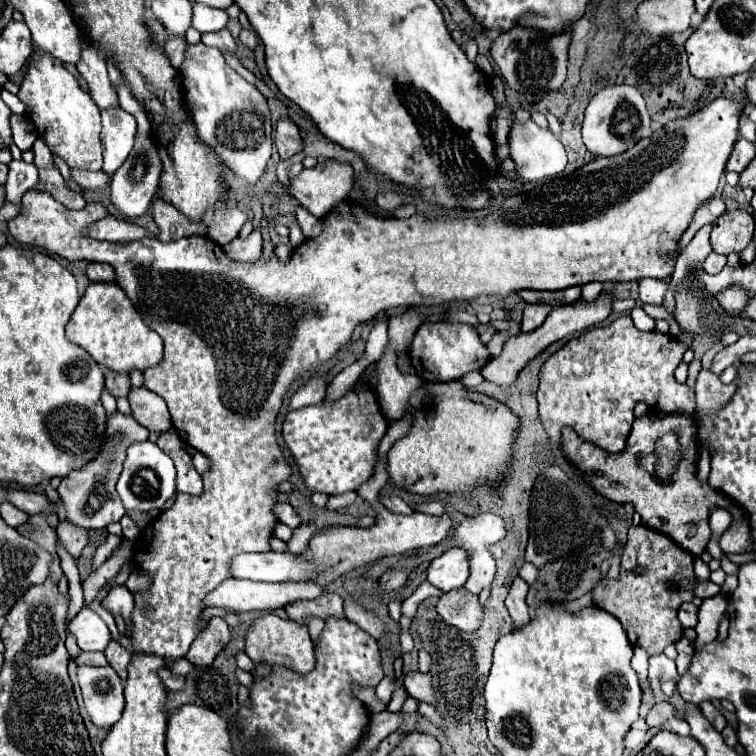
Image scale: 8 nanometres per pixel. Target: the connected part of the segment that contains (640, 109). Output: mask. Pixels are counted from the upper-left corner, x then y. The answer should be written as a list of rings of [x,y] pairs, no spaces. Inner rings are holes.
[[[608,86],[600,90],[588,104],[584,124],[582,124],[582,138],[594,156],[618,156],[630,150],[638,140],[648,138],[650,130],[650,116],[646,110],[646,102],[642,94],[634,86]]]

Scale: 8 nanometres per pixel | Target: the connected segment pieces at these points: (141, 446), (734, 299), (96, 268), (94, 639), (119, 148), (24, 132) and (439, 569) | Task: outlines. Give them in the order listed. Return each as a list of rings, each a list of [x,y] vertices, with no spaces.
[[[138,442],[128,448],[124,470],[118,478],[116,490],[120,494],[120,500],[126,510],[162,510],[164,504],[174,496],[176,492],[176,468],[170,456],[166,456],[154,442]]]
[[[724,288],[718,292],[718,302],[728,314],[740,314],[750,298],[752,292],[748,288]]]
[[[92,262],[92,264],[88,264],[86,274],[92,282],[116,282],[116,274],[114,274],[114,268],[110,264]]]
[[[82,608],[70,622],[70,632],[76,636],[80,650],[104,650],[112,640],[106,622],[90,608]]]
[[[122,108],[102,110],[102,146],[104,146],[104,172],[114,174],[128,158],[136,136],[136,120]]]
[[[22,114],[22,116],[12,116],[12,132],[14,132],[14,142],[18,144],[18,148],[30,150],[34,140],[38,138],[38,134],[34,132],[34,124]]]
[[[450,548],[436,560],[432,560],[428,568],[428,582],[442,592],[450,592],[462,588],[470,576],[468,568],[468,552],[464,548]]]

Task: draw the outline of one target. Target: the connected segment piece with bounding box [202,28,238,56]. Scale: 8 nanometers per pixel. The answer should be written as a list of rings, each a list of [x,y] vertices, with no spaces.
[[[226,28],[220,30],[220,32],[202,34],[202,42],[204,42],[206,46],[214,46],[214,48],[218,48],[218,50],[222,50],[222,52],[230,52],[230,54],[238,56],[238,46],[236,46],[232,34],[230,34]]]

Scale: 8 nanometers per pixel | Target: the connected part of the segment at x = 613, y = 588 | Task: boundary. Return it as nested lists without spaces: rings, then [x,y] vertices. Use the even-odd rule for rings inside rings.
[[[632,526],[628,530],[628,542],[624,546],[618,580],[604,578],[594,590],[594,604],[620,620],[632,646],[640,646],[648,656],[660,654],[668,644],[676,644],[684,630],[678,620],[678,608],[684,602],[694,600],[694,556],[678,548],[668,536],[646,528]]]

